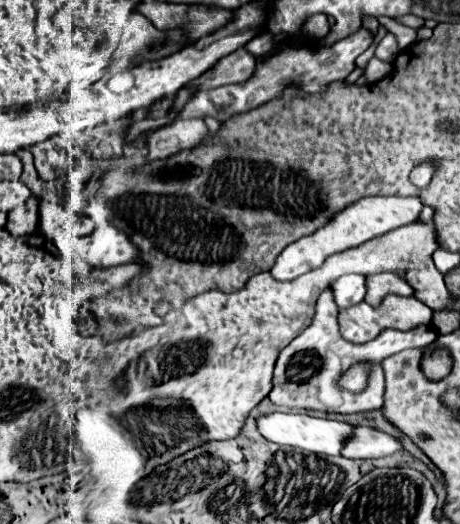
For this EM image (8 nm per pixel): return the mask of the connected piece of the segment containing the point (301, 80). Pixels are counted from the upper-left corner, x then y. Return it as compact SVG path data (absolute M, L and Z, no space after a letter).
M360 28L360 32L350 34L350 36L342 38L340 42L334 42L330 46L320 46L316 50L306 48L306 46L302 46L302 48L288 48L286 46L280 50L272 50L272 52L258 58L258 72L254 72L254 80L246 80L246 84L226 84L222 88L212 88L210 92L200 92L184 106L184 110L178 116L180 118L212 116L216 120L226 120L234 114L258 108L266 100L274 100L290 82L298 82L300 88L304 92L310 92L310 94L324 92L326 84L346 78L356 66L354 60L374 42L372 36L370 38L362 36L362 32L366 34L366 30Z

